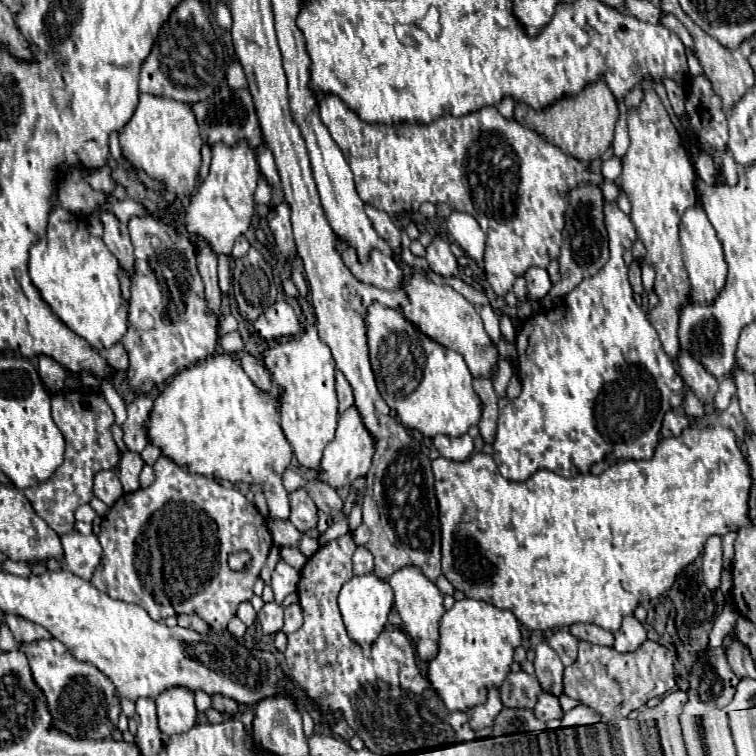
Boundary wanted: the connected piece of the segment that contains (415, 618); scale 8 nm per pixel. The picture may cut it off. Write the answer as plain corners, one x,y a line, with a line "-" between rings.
402,568
402,570
398,570
396,574
392,574
392,576
388,578
388,584
390,584
392,590
394,590
398,614
400,614
400,618
402,618
404,630
408,632
410,640
412,640
414,646
416,646
418,658
420,658
422,662
434,660
436,654
438,654
438,640
440,640
438,622
440,622
442,614
446,612
444,606
442,606
442,594
440,594
440,590
438,590
418,568

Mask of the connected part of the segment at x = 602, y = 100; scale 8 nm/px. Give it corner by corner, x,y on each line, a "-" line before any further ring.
604,80
592,82
588,84
576,98
560,98
556,104
548,106
542,112
532,112
530,116
530,108
526,104
516,104
514,110
514,118
522,124
526,124
526,116
528,120
534,120
534,130
550,144
554,144
556,148
560,148
564,154
570,154
578,160
590,162
600,158
606,148
612,144
614,138
614,124
618,120
618,106
616,106
616,98
612,96
612,92
608,90

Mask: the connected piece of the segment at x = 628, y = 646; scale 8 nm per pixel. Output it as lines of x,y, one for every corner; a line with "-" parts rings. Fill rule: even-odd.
626,616
618,632
614,634
614,650
618,652
632,652
636,650
642,642
646,642
646,630
642,622
638,622
634,616

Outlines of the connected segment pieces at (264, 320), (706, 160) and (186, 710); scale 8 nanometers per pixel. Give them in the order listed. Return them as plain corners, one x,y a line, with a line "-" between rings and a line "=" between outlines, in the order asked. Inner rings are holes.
274,302
254,322
254,330
264,340
294,336
300,332
298,316
288,302
=
700,152
700,156
698,156
696,162
694,162
694,168
696,168
696,174
698,174
704,182
708,182
708,184
716,182
716,166
714,166
714,160
712,160
708,154
=
168,688
154,698
158,726
164,734
180,734
196,724
198,710
194,706
194,694
186,688

